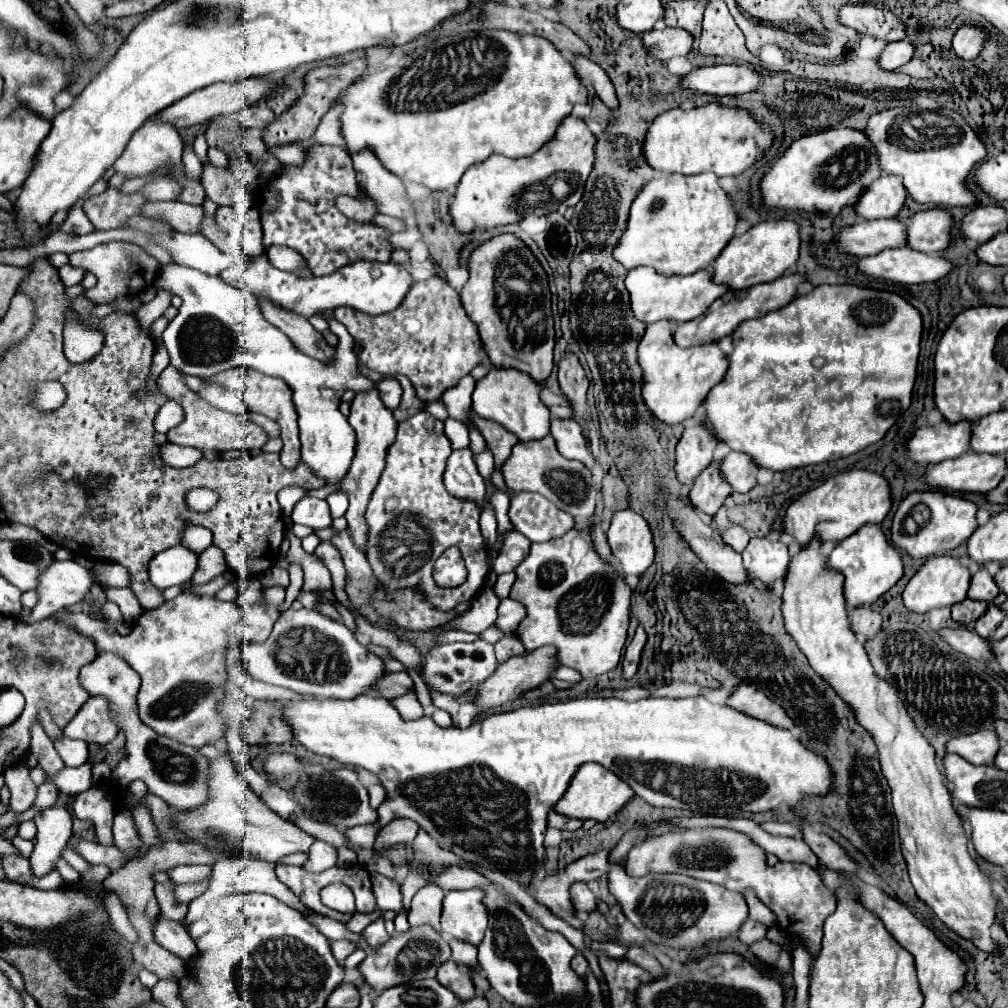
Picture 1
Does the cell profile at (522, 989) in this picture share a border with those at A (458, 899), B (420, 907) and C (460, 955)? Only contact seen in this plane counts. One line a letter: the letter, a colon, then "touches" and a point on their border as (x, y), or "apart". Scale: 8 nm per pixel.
A: touches (483, 905)
B: touches (438, 886)
C: touches (476, 957)

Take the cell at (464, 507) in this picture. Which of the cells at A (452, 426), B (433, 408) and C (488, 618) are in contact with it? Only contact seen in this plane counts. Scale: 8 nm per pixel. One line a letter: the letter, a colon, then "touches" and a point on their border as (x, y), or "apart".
A: touches (447, 436)
B: touches (433, 415)
C: touches (477, 594)

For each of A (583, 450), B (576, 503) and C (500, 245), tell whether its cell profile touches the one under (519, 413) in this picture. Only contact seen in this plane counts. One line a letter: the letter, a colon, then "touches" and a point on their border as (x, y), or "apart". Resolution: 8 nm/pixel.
A: touches (550, 425)
B: touches (534, 439)
C: touches (521, 371)

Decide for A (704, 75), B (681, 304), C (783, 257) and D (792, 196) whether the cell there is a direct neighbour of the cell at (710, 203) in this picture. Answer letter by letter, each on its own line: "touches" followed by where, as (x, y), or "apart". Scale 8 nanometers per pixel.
A: apart
B: touches (669, 273)
C: touches (721, 251)
D: apart

